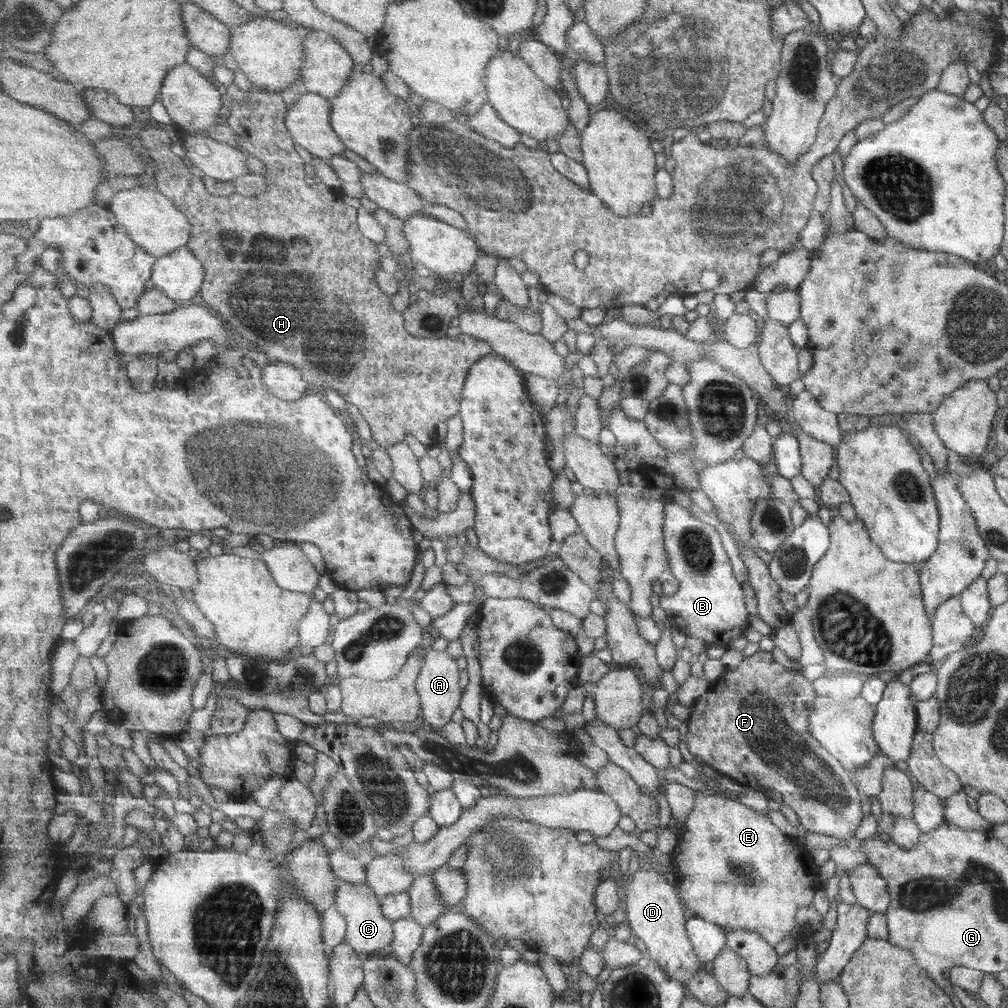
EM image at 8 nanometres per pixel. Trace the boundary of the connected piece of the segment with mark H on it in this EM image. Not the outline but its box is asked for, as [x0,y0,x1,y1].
[138,89,494,449]

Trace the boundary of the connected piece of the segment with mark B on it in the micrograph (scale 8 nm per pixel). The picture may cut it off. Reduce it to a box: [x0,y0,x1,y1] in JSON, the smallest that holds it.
[653,500,747,646]

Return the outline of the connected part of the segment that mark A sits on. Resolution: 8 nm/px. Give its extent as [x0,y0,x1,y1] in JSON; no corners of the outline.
[417,649,464,731]

